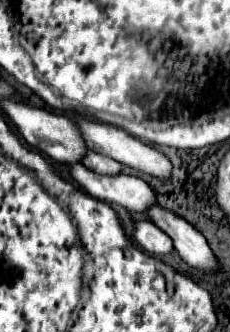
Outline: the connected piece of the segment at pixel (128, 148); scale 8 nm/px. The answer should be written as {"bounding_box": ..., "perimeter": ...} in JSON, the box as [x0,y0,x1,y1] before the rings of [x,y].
{"bounding_box":[76,119,172,179],"perimeter":[[[76,119],[76,123],[78,123],[90,151],[104,153],[104,155],[116,159],[118,163],[122,163],[134,171],[140,171],[140,173],[146,173],[146,175],[152,175],[158,179],[170,179],[170,175],[172,175],[170,159],[164,153],[156,151],[154,147],[150,147],[150,145],[142,143],[140,139],[128,135],[124,129],[118,129],[118,127],[106,125],[106,123],[98,123],[98,121],[86,121],[86,119]]]}

